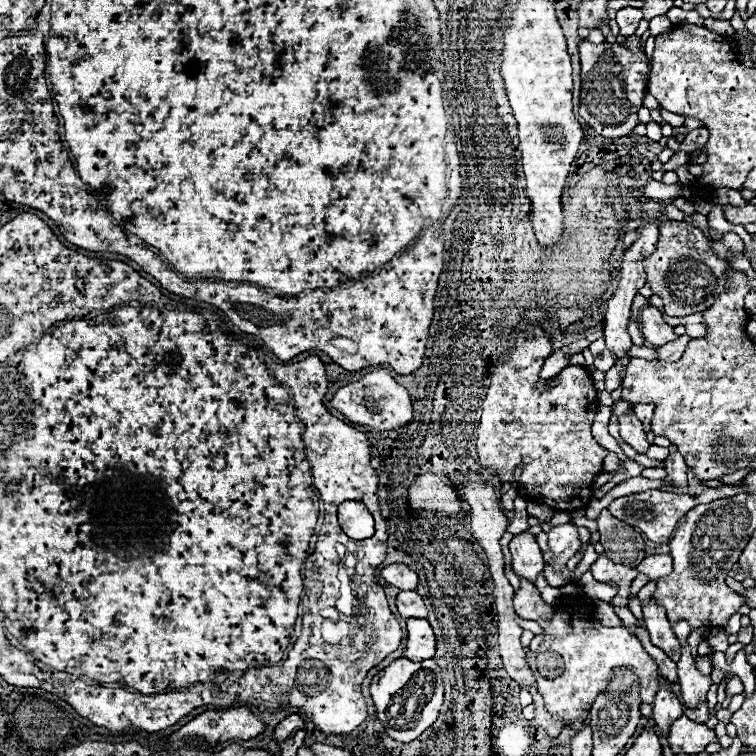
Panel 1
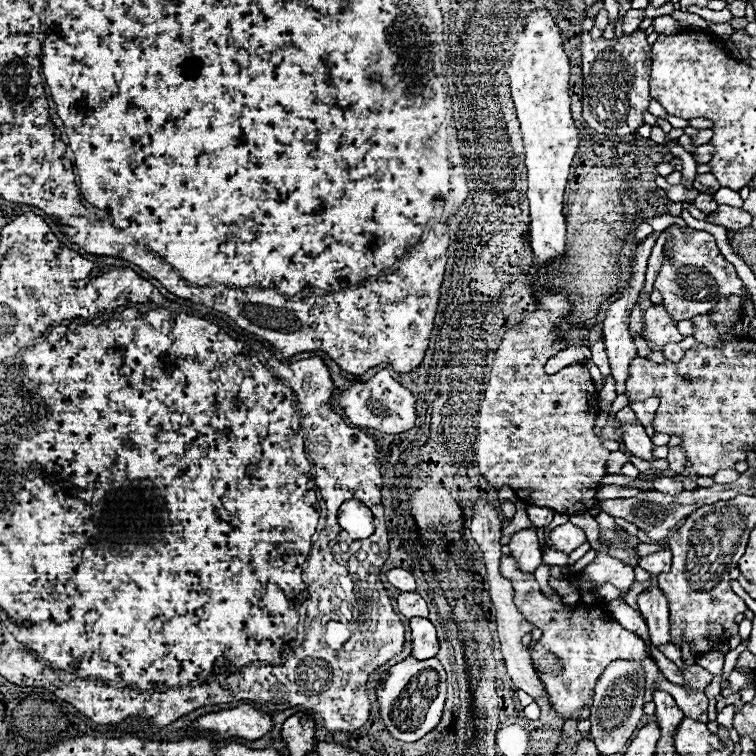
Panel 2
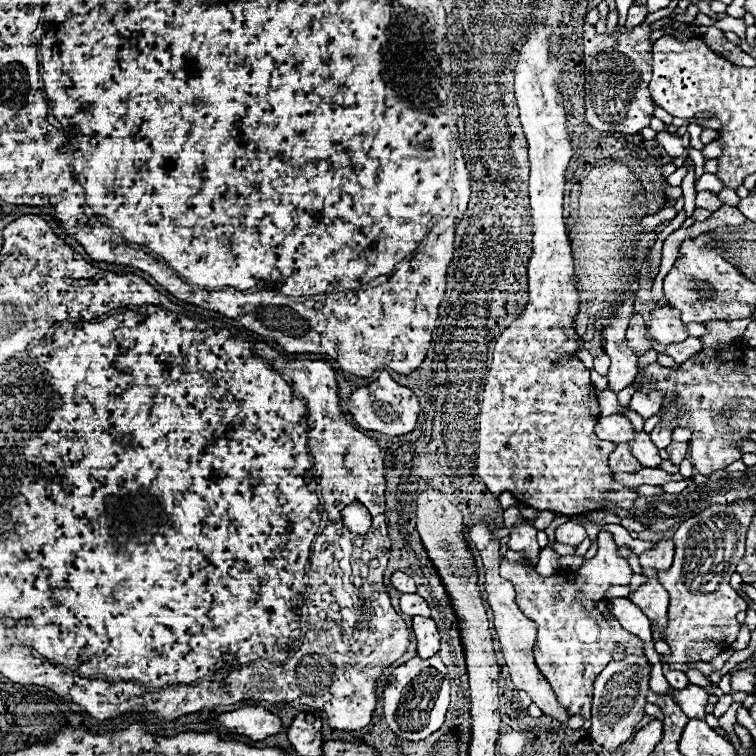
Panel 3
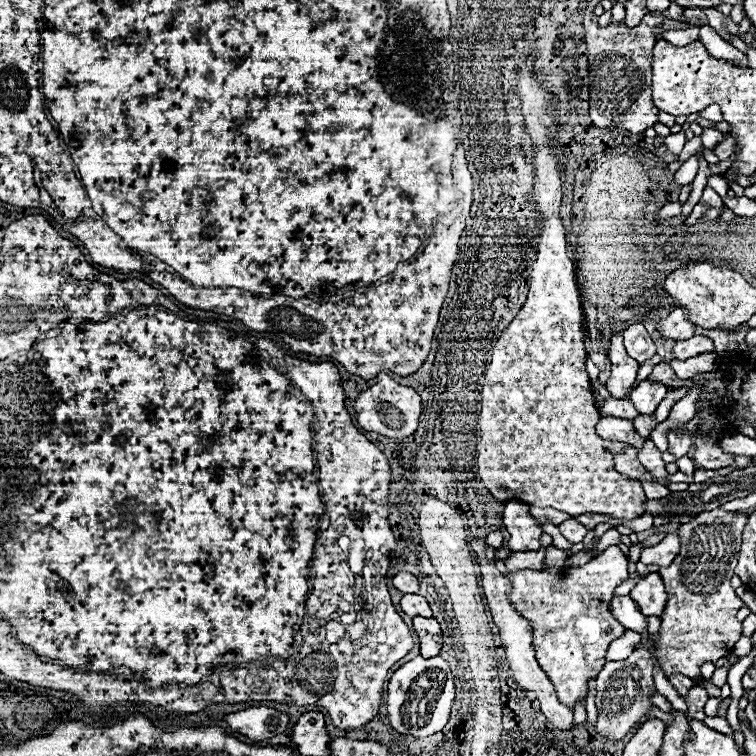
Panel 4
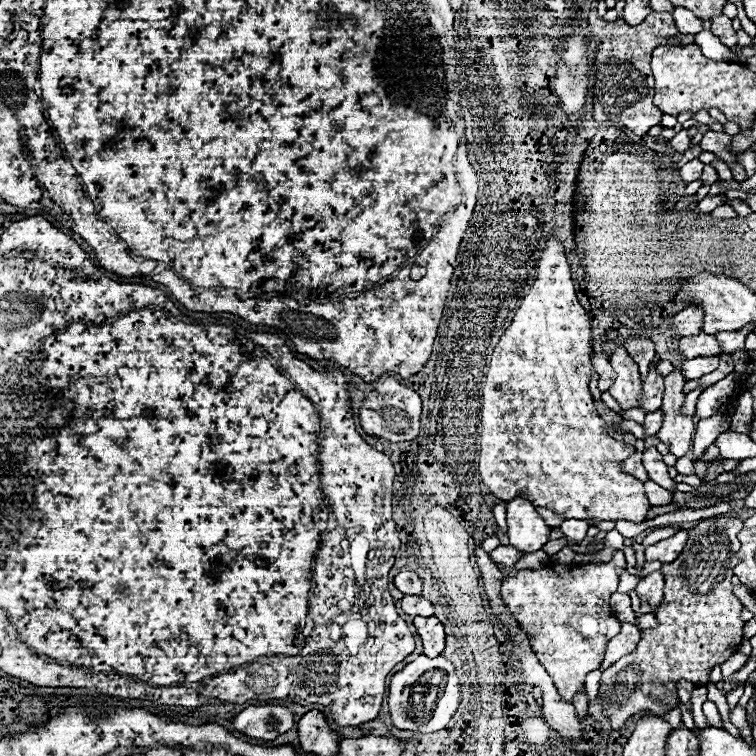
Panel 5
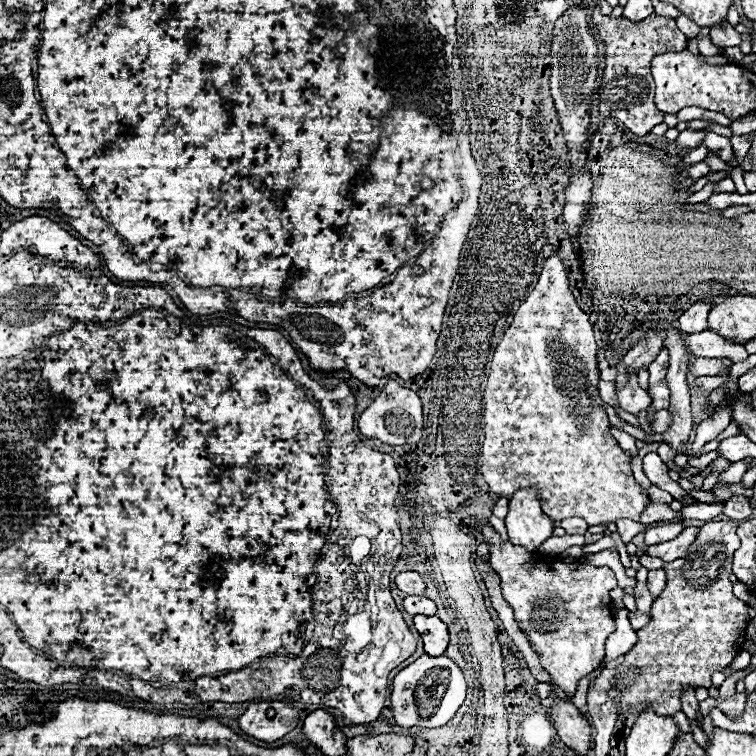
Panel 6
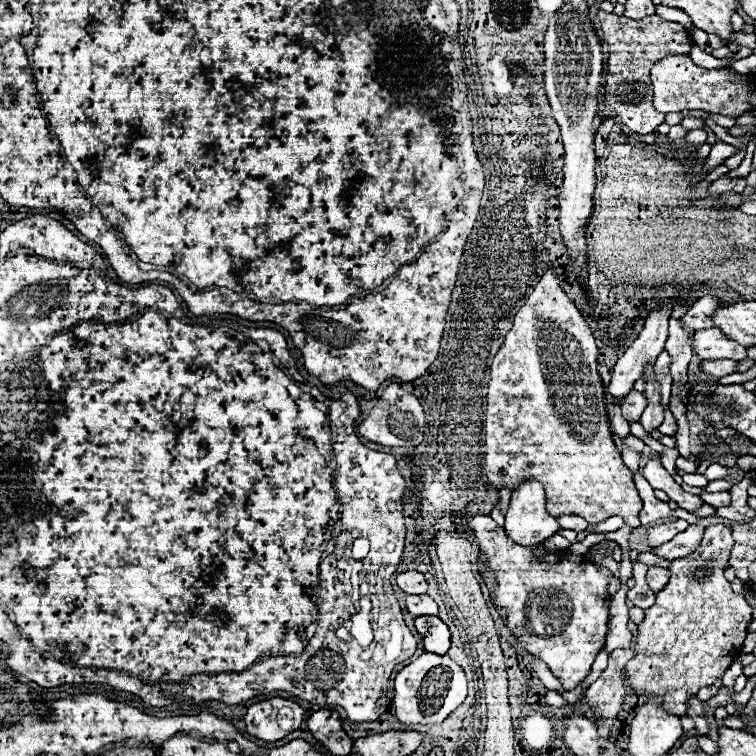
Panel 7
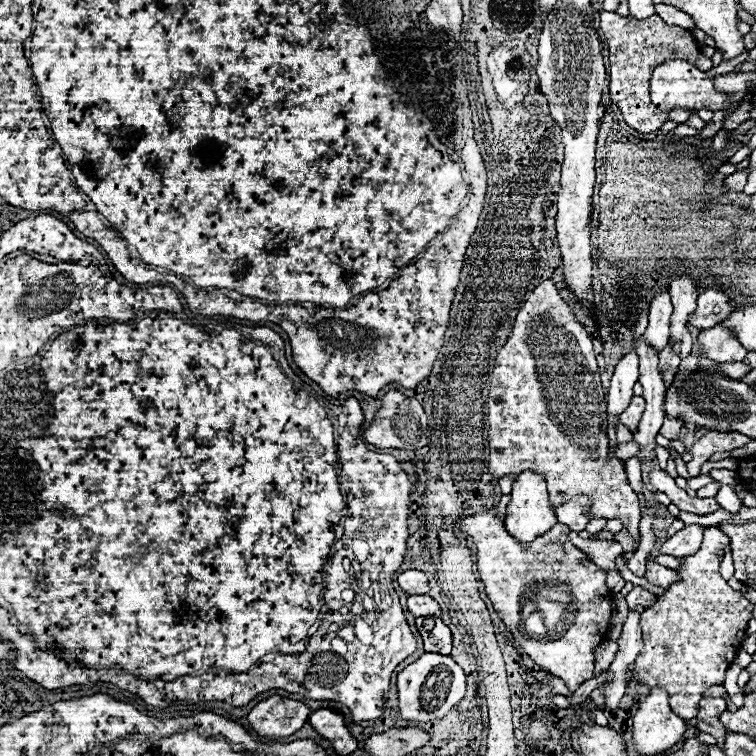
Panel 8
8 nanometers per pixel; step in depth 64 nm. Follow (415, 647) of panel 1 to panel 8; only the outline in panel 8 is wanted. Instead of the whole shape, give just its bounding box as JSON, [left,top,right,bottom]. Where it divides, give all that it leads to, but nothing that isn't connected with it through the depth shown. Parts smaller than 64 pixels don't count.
[416,616,452,656]

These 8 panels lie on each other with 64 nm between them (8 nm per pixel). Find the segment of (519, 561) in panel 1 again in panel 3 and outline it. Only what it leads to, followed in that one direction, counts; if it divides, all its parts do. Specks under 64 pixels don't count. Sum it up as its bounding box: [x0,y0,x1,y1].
[504,506,541,567]

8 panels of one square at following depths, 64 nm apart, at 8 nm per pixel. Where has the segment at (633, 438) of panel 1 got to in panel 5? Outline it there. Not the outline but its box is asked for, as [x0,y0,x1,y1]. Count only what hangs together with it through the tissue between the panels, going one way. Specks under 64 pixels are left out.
[642,448,676,492]

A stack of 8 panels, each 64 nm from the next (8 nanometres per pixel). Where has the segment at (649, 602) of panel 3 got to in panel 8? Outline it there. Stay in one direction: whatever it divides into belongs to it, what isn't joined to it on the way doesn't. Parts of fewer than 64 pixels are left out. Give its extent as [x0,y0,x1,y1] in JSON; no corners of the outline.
[646,554,680,588]

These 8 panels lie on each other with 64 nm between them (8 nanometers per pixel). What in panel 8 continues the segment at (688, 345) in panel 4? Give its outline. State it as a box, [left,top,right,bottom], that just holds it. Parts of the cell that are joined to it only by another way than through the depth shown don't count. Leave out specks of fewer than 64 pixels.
[698,324,746,362]

